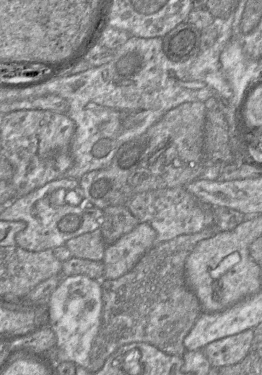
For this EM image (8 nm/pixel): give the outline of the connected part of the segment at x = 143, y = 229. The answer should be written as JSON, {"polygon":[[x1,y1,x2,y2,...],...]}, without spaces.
{"polygon":[[138,223,132,231,107,245,103,258,103,279,117,279,129,272,154,246,155,238,156,232,150,224]]}

